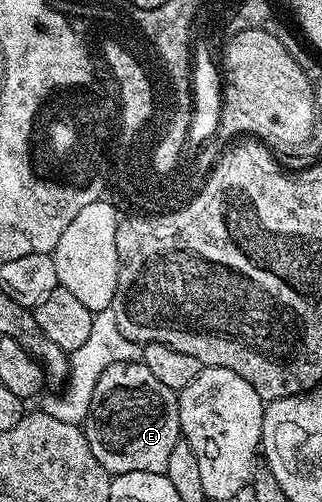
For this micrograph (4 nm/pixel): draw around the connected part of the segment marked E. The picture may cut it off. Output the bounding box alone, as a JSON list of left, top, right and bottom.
[82,362,182,476]

